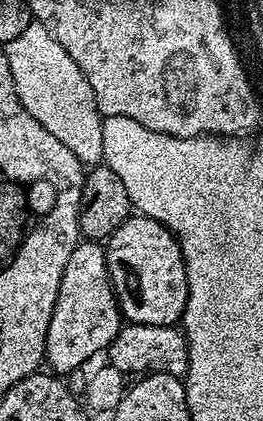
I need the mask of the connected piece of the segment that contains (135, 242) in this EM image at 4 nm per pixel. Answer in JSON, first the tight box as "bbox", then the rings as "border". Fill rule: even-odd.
{"bbox":[104,214,188,327],"border":[[[131,214],[112,235],[106,237],[104,247],[110,284],[114,287],[123,321],[144,326],[175,327],[181,321],[188,302],[188,274],[177,238],[160,222],[141,214]]]}

